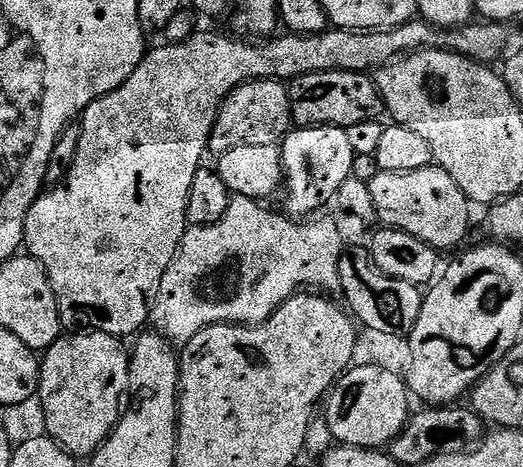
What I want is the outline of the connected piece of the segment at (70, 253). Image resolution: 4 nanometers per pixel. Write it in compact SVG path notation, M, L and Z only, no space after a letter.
M412 19L405 22L404 25L398 25L395 29L336 29L328 28L317 35L308 37L296 37L294 35L272 36L270 39L260 40L259 45L251 46L247 39L235 37L218 37L215 33L202 33L196 31L191 34L189 39L177 41L174 43L163 43L160 49L155 49L144 56L143 62L125 79L121 87L117 87L109 95L105 95L100 101L95 101L81 115L81 122L78 126L79 142L77 143L77 155L73 159L71 169L67 173L67 178L60 184L48 188L40 193L39 198L33 203L29 215L25 219L25 231L23 232L23 245L30 256L37 258L41 267L49 275L49 283L55 292L55 298L59 304L59 317L63 320L64 330L67 331L90 331L93 333L108 333L120 339L130 338L138 334L151 320L151 309L155 306L158 298L158 292L161 289L161 279L168 271L169 265L173 263L174 253L178 251L182 237L189 228L187 223L187 200L189 199L189 187L193 187L193 175L204 164L203 152L206 154L209 149L211 139L211 129L215 126L215 120L219 114L219 106L223 100L230 95L236 87L244 85L247 81L256 79L274 79L284 83L290 82L296 77L304 77L310 73L324 73L340 69L350 73L367 73L368 71L378 71L384 67L390 66L396 59L404 55L410 55L419 52L421 49L445 49L448 53L456 53L462 57L467 57L470 61L480 63L495 63L499 56L504 56L503 48L507 45L506 24L497 21L488 21L486 23L468 23L466 25L456 25L453 29L441 29L430 25L428 21L422 19Z

